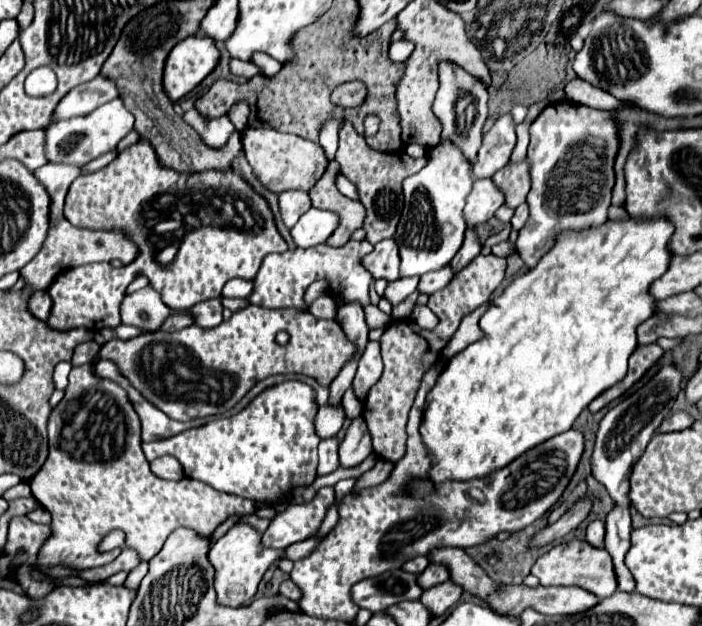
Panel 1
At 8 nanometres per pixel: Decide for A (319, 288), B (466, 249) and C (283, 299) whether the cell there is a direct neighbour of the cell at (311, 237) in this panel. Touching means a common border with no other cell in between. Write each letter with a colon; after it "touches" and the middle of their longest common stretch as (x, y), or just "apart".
A: apart
B: apart
C: touches (311, 246)

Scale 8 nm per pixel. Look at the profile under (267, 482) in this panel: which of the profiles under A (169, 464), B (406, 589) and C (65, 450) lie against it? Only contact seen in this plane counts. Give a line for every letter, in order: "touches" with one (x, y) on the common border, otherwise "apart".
A: touches (174, 458)
B: apart
C: touches (219, 490)

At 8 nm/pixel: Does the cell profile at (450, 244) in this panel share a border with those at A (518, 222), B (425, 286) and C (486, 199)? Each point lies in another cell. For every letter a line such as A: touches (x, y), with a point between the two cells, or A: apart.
A: apart
B: touches (435, 271)
C: touches (465, 202)

